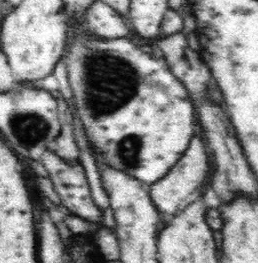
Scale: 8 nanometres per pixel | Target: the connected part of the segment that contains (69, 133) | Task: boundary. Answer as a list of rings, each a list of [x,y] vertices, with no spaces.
[[[57,94],[58,118],[61,124],[59,136],[55,137],[49,150],[53,150],[63,162],[67,164],[80,164],[81,150],[75,140],[75,130],[73,129],[73,116],[67,103]]]

